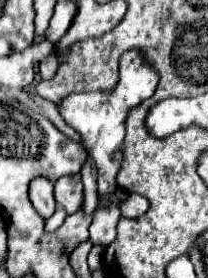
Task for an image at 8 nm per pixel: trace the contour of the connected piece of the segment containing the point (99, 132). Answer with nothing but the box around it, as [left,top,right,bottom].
[59,51,159,195]

